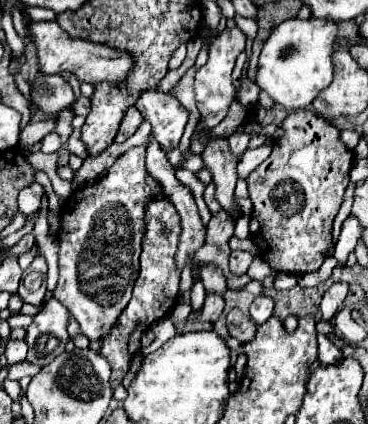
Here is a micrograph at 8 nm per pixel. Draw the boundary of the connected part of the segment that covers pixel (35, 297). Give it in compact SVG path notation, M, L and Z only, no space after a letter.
M23 272L23 280L21 280L21 284L19 284L19 296L23 298L23 302L27 302L27 304L33 304L33 306L41 306L41 302L43 302L43 296L45 296L45 278L41 280L41 286L39 288L33 288L33 290L29 290L27 288L27 272Z

